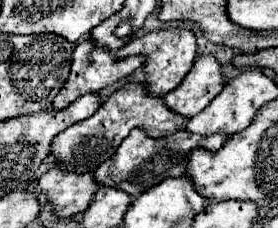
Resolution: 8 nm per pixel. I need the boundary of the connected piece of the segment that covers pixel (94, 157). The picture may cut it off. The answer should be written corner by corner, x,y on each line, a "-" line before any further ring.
130,82
116,90
106,102
102,102
96,114
60,132
54,138
52,154
58,158
58,164
66,170
74,170
78,174
92,172
94,168
98,168
98,164
110,158
110,146
118,148
118,144
128,136
132,128
144,128
150,136
158,138
174,134
176,130
186,126
186,122
188,118
174,110
168,110
160,96
152,96
144,82

